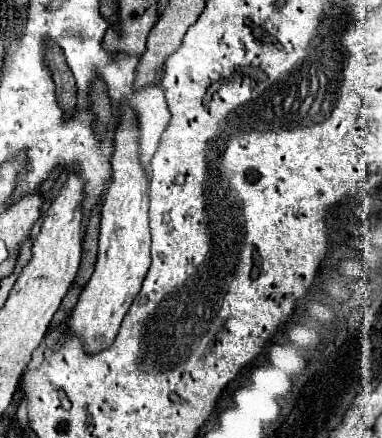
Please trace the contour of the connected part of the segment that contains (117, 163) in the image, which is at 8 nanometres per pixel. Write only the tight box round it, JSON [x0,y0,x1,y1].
[67,101,151,353]

